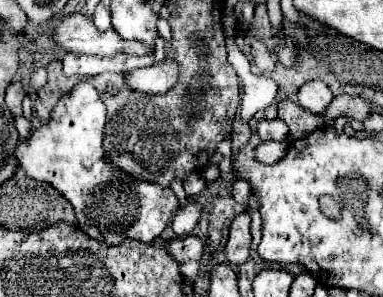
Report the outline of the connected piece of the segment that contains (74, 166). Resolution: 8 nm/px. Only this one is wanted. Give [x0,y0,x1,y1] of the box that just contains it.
[16,82,178,246]

